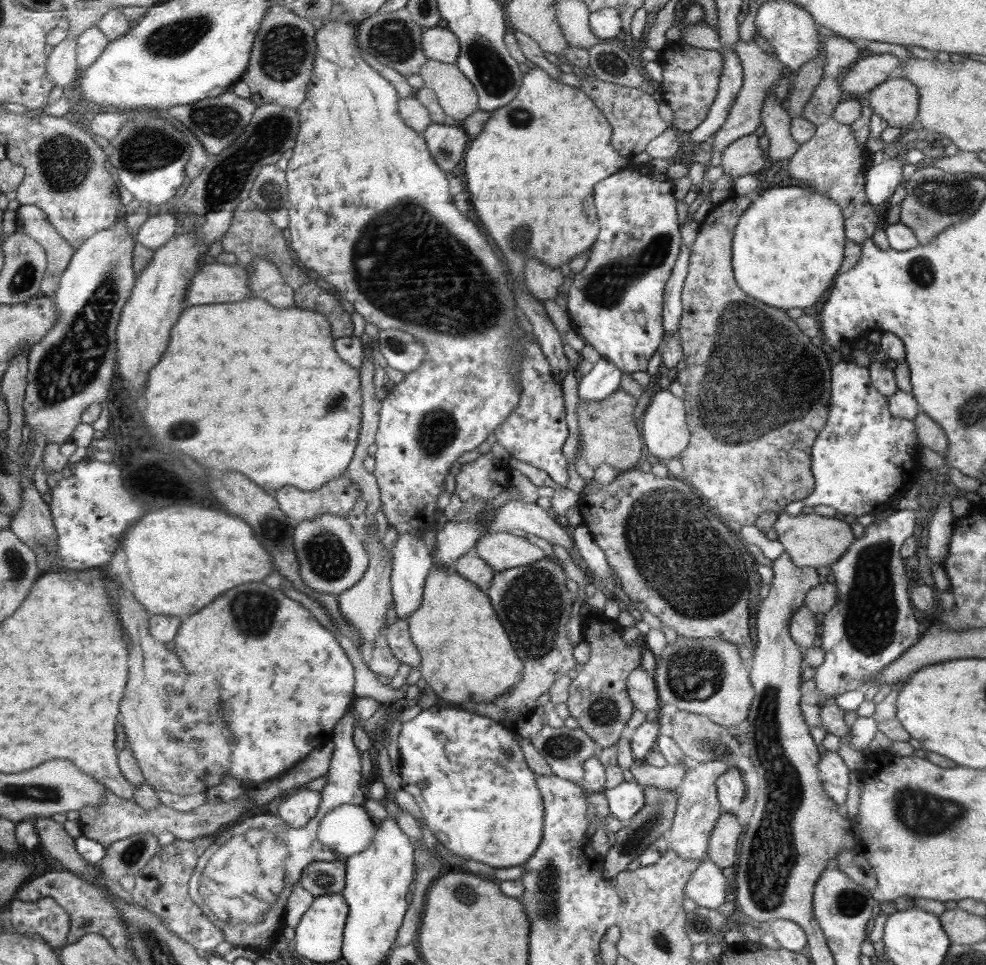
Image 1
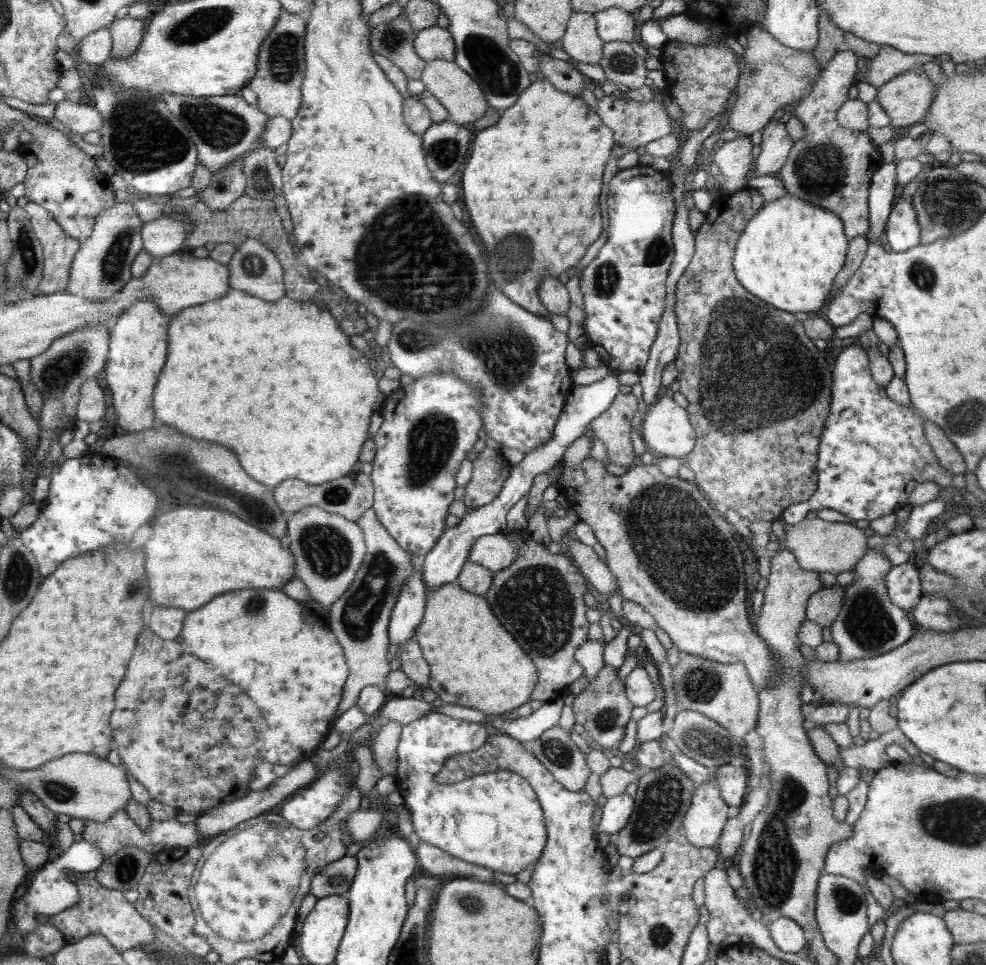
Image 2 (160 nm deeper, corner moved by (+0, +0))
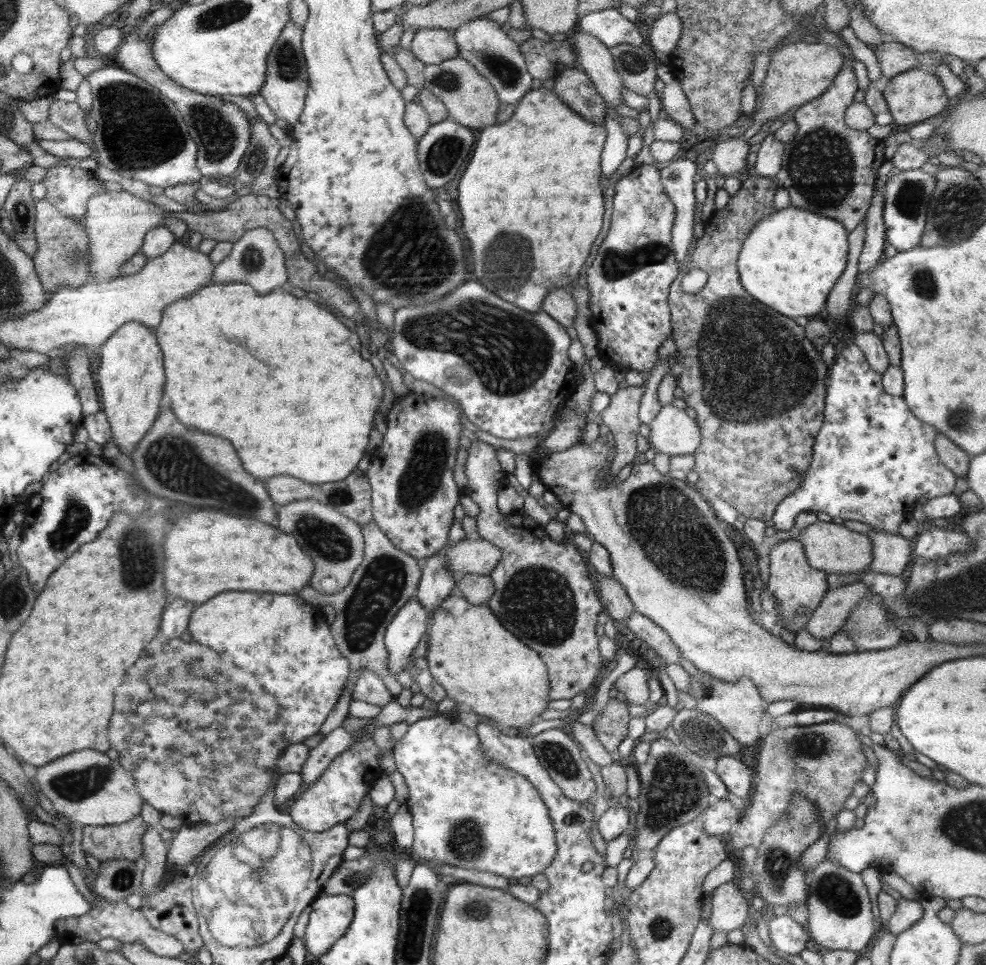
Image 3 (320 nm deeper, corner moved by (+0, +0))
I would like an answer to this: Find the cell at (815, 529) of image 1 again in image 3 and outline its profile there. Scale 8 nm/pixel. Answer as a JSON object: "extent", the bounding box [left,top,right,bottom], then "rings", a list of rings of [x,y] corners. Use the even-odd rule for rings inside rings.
{"extent":[797,520,873,576],"rings":[[[817,520],[800,533],[797,538],[802,543],[805,558],[810,568],[822,570],[826,574],[848,576],[852,573],[862,573],[869,569],[873,558],[873,544],[868,536],[852,531],[846,526],[833,522]]]}

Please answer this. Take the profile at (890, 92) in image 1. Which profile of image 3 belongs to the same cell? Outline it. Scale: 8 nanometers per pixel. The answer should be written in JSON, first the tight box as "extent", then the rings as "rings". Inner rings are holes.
{"extent":[881,68,951,124],"rings":[[[920,68],[910,69],[894,76],[881,93],[893,116],[893,122],[898,124],[924,122],[927,118],[940,114],[951,103],[934,72],[924,71]]]}

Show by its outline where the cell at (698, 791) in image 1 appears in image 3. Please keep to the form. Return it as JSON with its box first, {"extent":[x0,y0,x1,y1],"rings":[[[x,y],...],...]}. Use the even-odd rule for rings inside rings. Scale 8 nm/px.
{"extent":[699,798,742,837],"rings":[[[726,798],[713,799],[699,818],[708,836],[718,837],[729,832],[741,819],[742,811],[736,809]]]}

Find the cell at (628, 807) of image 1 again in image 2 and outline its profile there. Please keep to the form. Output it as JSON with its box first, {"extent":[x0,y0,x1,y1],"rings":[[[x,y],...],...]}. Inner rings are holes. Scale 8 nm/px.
{"extent":[596,792,634,837],"rings":[[[625,792],[622,795],[607,798],[596,829],[598,832],[608,832],[614,837],[626,826],[634,807],[634,799]]]}

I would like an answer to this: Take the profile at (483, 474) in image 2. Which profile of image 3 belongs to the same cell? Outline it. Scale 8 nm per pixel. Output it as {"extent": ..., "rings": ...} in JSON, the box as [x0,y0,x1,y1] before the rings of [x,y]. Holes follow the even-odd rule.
{"extent":[461,439,605,700],"rings":[[[480,439],[473,440],[462,452],[461,461],[464,463],[463,468],[468,479],[463,494],[472,498],[472,501],[480,507],[480,514],[475,517],[476,537],[492,543],[504,554],[500,564],[496,564],[496,568],[489,575],[495,584],[495,591],[487,605],[504,628],[521,642],[528,644],[528,647],[533,648],[544,661],[549,672],[550,700],[562,700],[562,698],[573,700],[581,692],[590,694],[598,683],[600,670],[605,663],[599,653],[599,637],[596,635],[598,614],[604,611],[604,608],[599,599],[587,556],[575,545],[570,545],[566,541],[552,540],[545,532],[545,528],[530,516],[523,513],[500,514],[498,512],[496,506],[498,492],[504,486],[509,473],[498,462],[494,446]]]}

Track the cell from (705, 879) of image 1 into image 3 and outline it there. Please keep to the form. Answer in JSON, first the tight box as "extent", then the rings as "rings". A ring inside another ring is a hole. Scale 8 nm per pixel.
{"extent":[708,881,749,934],"rings":[[[733,881],[717,886],[711,895],[712,914],[708,921],[713,931],[726,934],[735,928],[742,928],[749,918],[748,902],[740,888]]]}

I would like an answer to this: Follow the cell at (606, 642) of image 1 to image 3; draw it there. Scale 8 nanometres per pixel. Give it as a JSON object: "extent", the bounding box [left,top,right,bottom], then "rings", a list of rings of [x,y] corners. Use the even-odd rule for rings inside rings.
{"extent":[591,698,631,756],"rings":[[[610,698],[606,709],[591,724],[604,748],[614,756],[617,753],[618,746],[620,746],[620,742],[627,737],[628,721],[631,719],[627,709],[628,705],[629,702]]]}

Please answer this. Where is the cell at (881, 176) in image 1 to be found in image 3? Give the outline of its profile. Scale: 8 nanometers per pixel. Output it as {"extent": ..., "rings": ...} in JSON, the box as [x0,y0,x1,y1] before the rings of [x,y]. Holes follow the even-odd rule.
{"extent":[858,190,888,274],"rings":[[[876,190],[865,217],[865,241],[858,263],[858,274],[870,270],[884,257],[888,245],[883,223],[883,190]]]}

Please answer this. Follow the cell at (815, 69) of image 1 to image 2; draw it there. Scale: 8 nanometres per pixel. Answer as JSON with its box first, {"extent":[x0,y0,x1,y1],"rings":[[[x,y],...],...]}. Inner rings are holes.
{"extent":[812,12,848,70],"rings":[[[821,12],[817,26],[819,30],[818,47],[812,51],[812,54],[817,58],[818,68],[822,70],[839,51],[848,51],[848,46],[845,43],[845,32],[836,28],[836,24],[832,24],[828,14]]]}

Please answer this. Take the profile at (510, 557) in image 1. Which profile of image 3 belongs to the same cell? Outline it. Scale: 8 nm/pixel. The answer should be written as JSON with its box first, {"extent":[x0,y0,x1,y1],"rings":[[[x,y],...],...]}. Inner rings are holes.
{"extent":[444,537,504,579],"rings":[[[477,537],[466,538],[444,548],[448,569],[458,579],[466,574],[490,575],[504,558],[500,548]]]}

